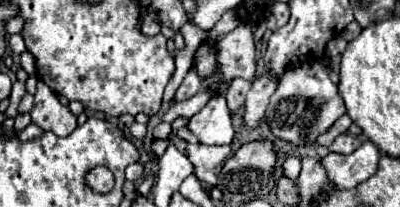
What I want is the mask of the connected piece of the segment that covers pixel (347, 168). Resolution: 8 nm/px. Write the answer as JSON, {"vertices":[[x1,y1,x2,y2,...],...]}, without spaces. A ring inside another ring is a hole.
{"vertices":[[365,141,355,153,351,155,339,155,329,153,321,159,321,165,327,169,329,179,335,183,335,187,341,189,353,189,355,185,367,181,377,171,379,163,379,147,371,141]]}

